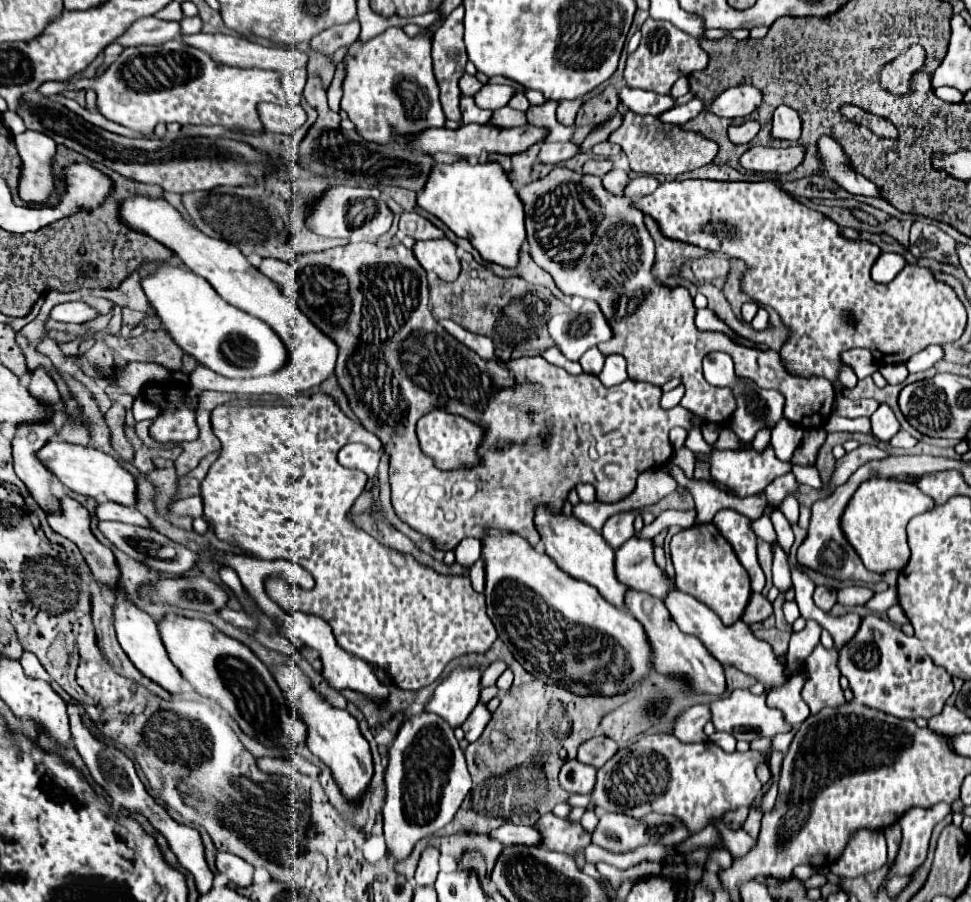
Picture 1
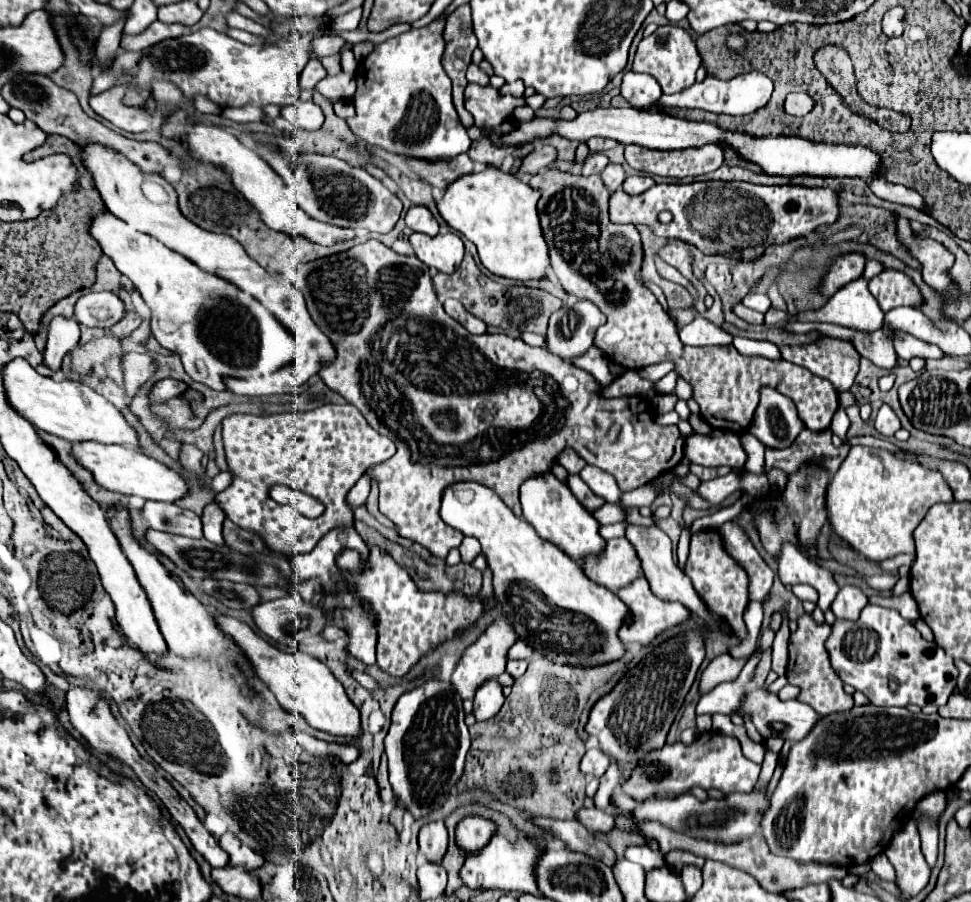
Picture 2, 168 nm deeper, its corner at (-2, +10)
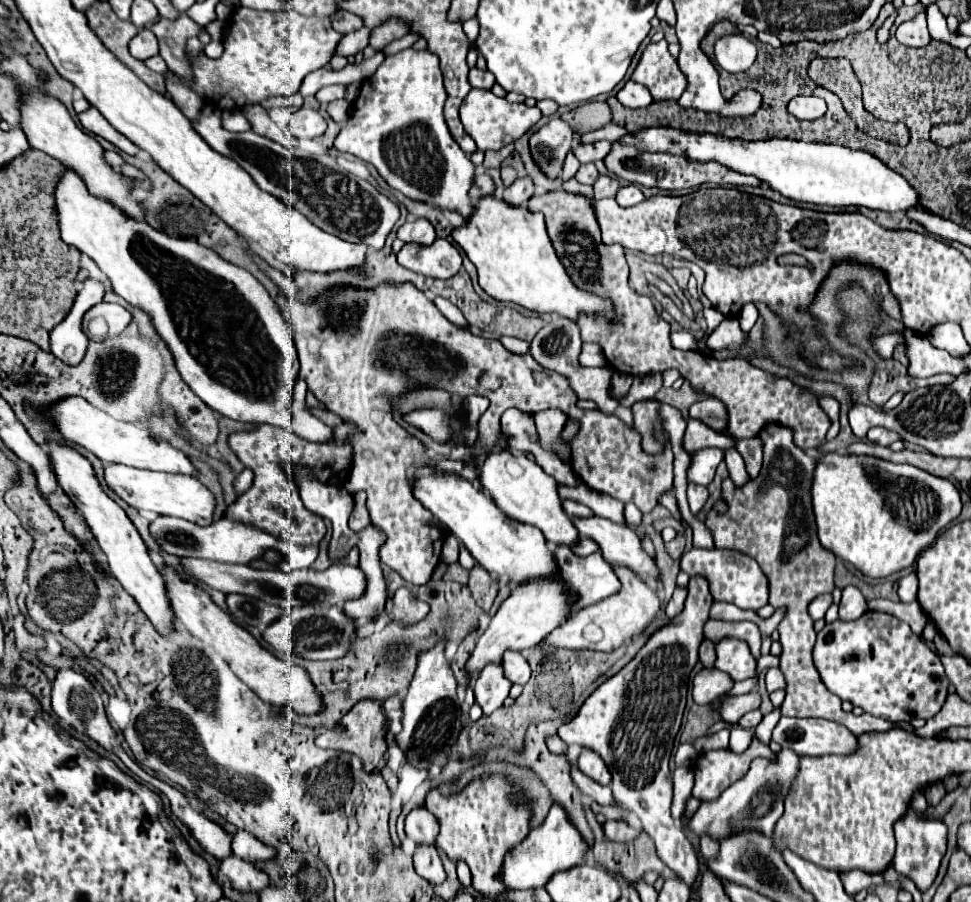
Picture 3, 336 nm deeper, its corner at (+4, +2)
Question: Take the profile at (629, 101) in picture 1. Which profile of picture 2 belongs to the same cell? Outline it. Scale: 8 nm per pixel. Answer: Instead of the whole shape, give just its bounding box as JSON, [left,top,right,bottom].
[620,71,662,111]

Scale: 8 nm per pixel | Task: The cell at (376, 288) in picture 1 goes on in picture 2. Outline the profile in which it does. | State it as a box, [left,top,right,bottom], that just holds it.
[290,239,684,557]

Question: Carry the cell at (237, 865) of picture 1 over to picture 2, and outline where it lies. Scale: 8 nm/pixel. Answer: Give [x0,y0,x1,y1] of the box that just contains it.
[220,833,264,871]

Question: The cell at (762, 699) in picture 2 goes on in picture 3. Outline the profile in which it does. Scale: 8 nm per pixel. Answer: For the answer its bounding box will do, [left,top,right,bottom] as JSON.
[774,717,858,755]

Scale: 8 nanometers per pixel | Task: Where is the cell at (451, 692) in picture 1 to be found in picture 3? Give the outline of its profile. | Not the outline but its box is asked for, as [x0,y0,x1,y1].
[466,545,620,675]

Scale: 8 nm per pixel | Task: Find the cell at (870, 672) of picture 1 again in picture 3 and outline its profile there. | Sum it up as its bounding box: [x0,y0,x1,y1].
[814,611,948,723]

